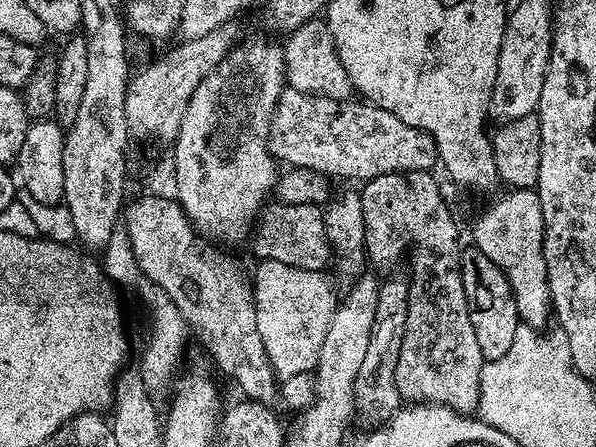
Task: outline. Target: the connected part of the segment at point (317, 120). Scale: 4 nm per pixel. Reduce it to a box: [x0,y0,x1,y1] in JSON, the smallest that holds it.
[267,88,438,180]

